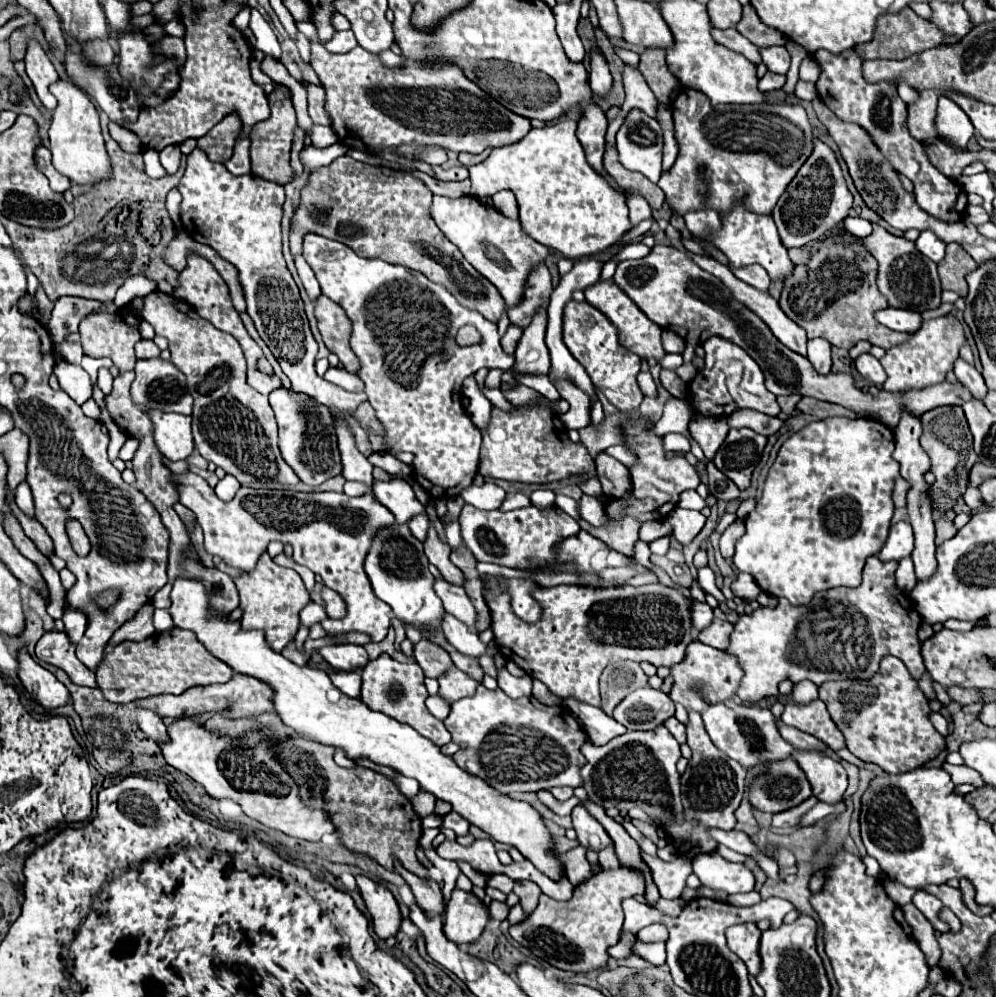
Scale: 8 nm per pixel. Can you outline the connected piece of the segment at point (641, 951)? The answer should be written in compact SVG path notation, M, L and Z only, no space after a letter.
M638 940L638 944L634 946L634 952L646 960L650 960L652 964L660 966L666 962L666 944L664 942L654 942L654 944L644 944Z

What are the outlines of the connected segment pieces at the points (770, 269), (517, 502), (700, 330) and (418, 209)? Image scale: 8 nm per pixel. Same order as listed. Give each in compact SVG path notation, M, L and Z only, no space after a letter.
M734 206L734 210L722 218L722 228L718 232L710 234L706 240L712 242L716 248L720 248L726 254L728 264L732 268L760 264L760 266L764 266L764 270L768 272L768 276L774 282L786 280L794 272L794 264L788 258L788 250L782 246L782 240L778 236L778 230L776 230L772 216L754 214L754 212L746 210L744 206Z
M509 493L508 497L504 500L501 505L501 510L514 510L514 508L526 508L530 506L530 498L524 496L524 494Z
M654 246L652 252L640 260L624 260L618 262L616 274L612 278L632 300L634 304L658 326L672 330L680 334L686 340L684 350L684 364L692 362L694 348L700 346L710 336L722 336L740 348L744 348L762 368L766 378L766 388L780 394L800 394L810 396L816 400L826 400L840 404L854 412L868 412L876 414L880 422L886 426L896 426L900 420L902 408L906 408L912 414L924 414L932 408L946 406L946 404L958 404L962 406L972 396L962 384L948 384L942 382L938 386L928 386L922 390L908 390L902 394L890 394L880 390L880 394L864 394L854 386L854 378L850 374L826 374L820 376L808 362L806 356L794 354L790 348L786 348L772 332L770 328L744 304L732 298L728 288L714 278L712 274L704 272L700 266L696 266L684 252L674 250L674 246Z
M340 156L330 166L312 172L302 190L300 206L292 218L292 255L302 254L304 232L324 234L350 244L358 256L380 258L422 272L432 282L442 284L462 306L480 312L490 322L498 322L506 312L502 296L494 290L492 282L486 282L474 270L466 270L462 252L434 226L430 202L432 192L414 176Z

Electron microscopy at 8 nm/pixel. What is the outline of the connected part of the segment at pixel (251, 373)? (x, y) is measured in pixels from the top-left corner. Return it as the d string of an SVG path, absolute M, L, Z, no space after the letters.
M198 254L188 256L186 268L178 274L178 288L174 290L174 296L180 298L180 300L184 300L184 302L188 302L202 318L206 318L208 322L212 322L218 330L230 332L230 334L240 342L240 346L242 346L242 350L244 350L244 356L246 356L246 360L248 360L248 384L250 384L254 390L258 390L260 394L270 394L274 388L278 388L278 386L276 386L276 380L274 380L272 376L266 376L266 374L258 372L256 364L258 364L258 360L264 356L264 354L262 354L262 348L260 348L260 346L250 338L250 334L246 332L246 328L244 328L238 312L234 310L234 304L230 302L230 292L228 292L226 282L222 282L222 276L216 272L216 268L214 268L206 258L198 256Z

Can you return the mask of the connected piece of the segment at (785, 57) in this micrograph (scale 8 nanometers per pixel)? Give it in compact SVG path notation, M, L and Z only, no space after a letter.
M766 46L766 48L760 48L760 56L762 56L764 64L768 66L768 70L772 70L776 74L786 74L788 72L790 54L786 52L784 46Z

